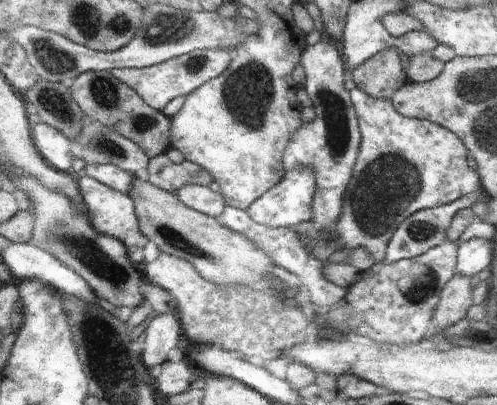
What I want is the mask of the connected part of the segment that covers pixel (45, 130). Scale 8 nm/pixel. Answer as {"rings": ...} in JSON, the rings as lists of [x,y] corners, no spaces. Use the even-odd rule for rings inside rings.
{"rings":[[[39,123],[34,126],[31,136],[38,153],[55,170],[70,172],[74,160],[71,153],[72,143],[56,128]]]}

